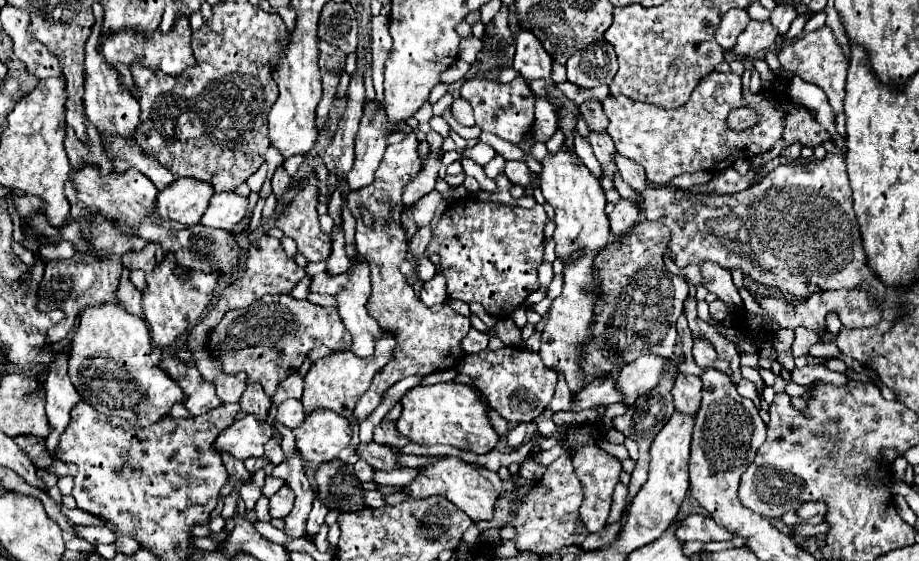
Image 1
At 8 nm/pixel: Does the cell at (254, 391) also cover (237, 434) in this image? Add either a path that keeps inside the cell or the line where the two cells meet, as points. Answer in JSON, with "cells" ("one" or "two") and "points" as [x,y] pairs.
{"cells":"two","points":[[236,419],[242,419],[242,417],[247,416],[247,414],[254,414],[255,418],[258,418],[261,422],[269,422]]}

